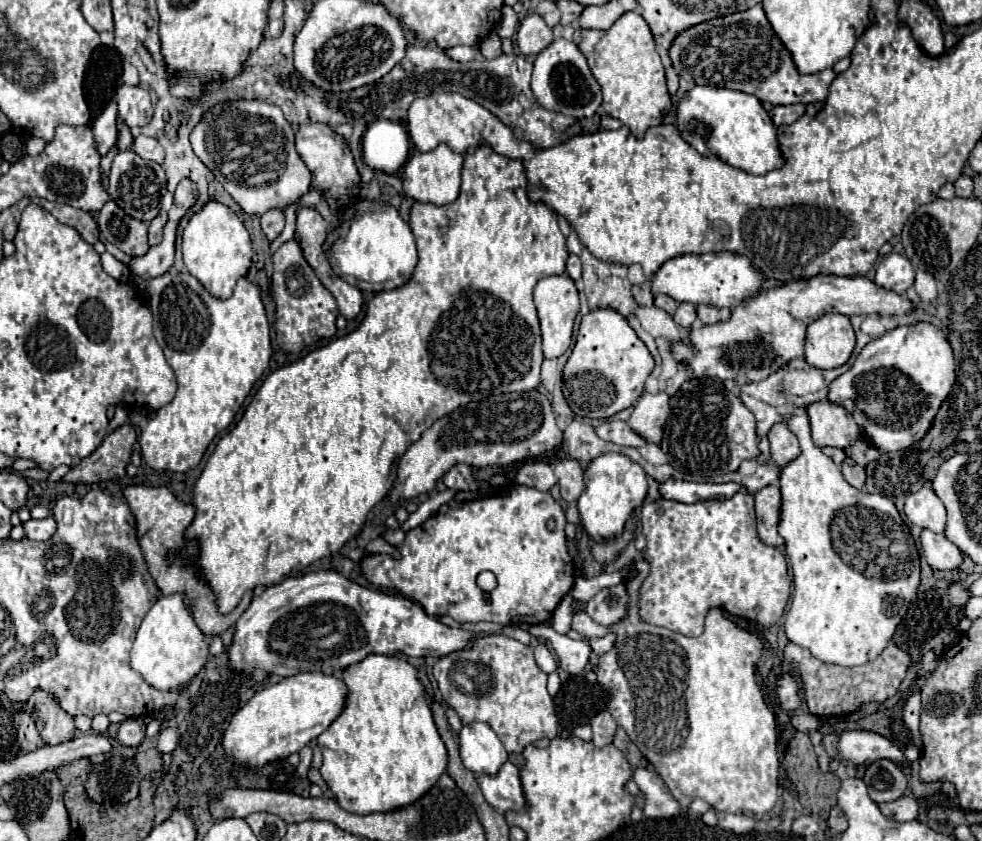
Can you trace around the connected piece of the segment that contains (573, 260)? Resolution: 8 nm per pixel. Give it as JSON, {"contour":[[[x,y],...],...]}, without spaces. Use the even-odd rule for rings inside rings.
{"contour":[[[571,254],[569,260],[567,260],[567,274],[573,278],[573,280],[579,280],[581,278],[581,260],[577,254]]]}

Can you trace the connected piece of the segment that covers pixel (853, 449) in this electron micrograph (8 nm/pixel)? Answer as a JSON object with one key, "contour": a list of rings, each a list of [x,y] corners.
{"contour":[[[859,438],[853,446],[849,446],[849,448],[845,450],[845,454],[847,454],[849,458],[853,458],[859,466],[867,466],[869,462],[879,460],[879,456],[881,456],[881,452],[879,452],[869,440],[865,440],[865,438]]]}

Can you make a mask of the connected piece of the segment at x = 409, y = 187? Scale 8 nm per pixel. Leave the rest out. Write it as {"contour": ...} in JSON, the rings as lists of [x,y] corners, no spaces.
{"contour":[[[439,144],[431,152],[419,152],[407,160],[403,166],[403,192],[413,198],[415,202],[423,204],[435,204],[435,206],[445,206],[451,204],[459,196],[459,186],[461,186],[461,166],[463,166],[463,156],[455,154],[449,146]]]}

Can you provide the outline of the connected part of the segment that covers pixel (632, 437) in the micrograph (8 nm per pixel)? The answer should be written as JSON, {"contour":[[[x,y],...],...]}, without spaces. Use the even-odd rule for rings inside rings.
{"contour":[[[607,420],[607,422],[599,424],[599,426],[595,428],[595,432],[597,432],[599,438],[609,440],[609,442],[619,444],[619,446],[633,446],[633,448],[637,448],[637,446],[645,446],[645,444],[647,444],[647,442],[645,442],[639,434],[635,434],[635,432],[627,426],[627,422],[623,422],[623,420]]]}

